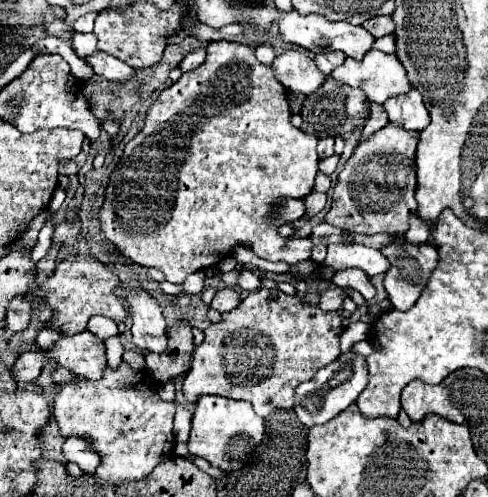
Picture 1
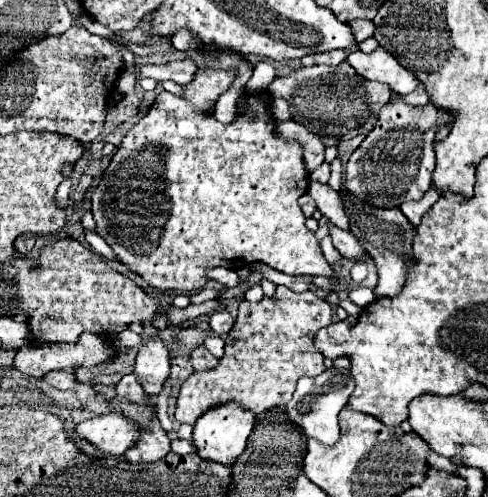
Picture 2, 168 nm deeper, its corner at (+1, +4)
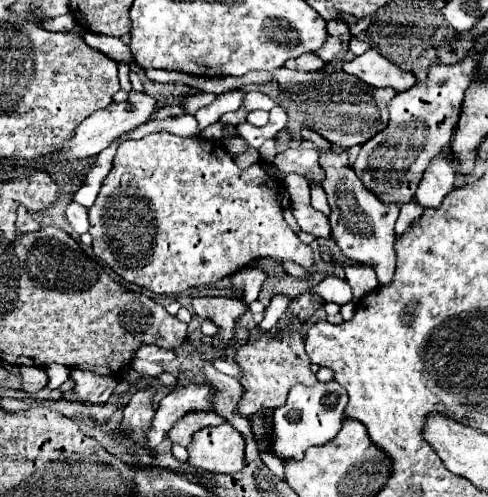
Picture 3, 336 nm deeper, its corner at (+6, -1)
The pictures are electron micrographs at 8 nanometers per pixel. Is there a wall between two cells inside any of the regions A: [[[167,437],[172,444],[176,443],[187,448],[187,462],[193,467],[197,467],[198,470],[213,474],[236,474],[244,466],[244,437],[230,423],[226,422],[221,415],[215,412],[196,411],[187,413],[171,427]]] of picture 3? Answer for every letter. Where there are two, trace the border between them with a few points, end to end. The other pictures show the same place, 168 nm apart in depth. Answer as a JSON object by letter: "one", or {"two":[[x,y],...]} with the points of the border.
{"A":{"two":[[224,422],[200,429],[191,438],[187,447]]}}

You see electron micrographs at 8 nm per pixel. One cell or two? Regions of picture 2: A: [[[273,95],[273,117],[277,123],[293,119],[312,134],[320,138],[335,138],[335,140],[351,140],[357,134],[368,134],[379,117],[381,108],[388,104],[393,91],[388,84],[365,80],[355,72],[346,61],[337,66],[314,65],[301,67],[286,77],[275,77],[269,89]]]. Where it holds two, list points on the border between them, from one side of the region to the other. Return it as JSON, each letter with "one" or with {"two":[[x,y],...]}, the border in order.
{"A":{"two":[[274,99],[283,98],[285,100],[292,118]]}}

